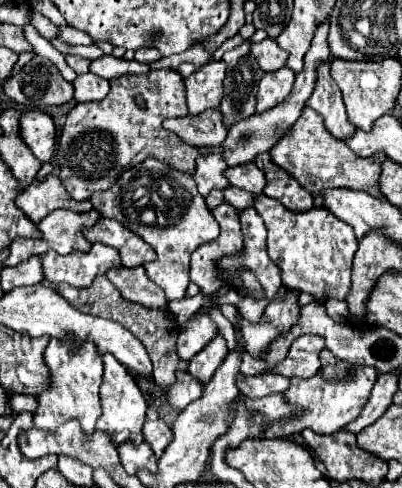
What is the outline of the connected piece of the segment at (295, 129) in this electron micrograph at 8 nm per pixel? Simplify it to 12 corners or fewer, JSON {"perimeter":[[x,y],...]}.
{"perimeter":[[303,110],[271,160],[307,192],[353,188],[383,198],[383,152],[359,158]]}

